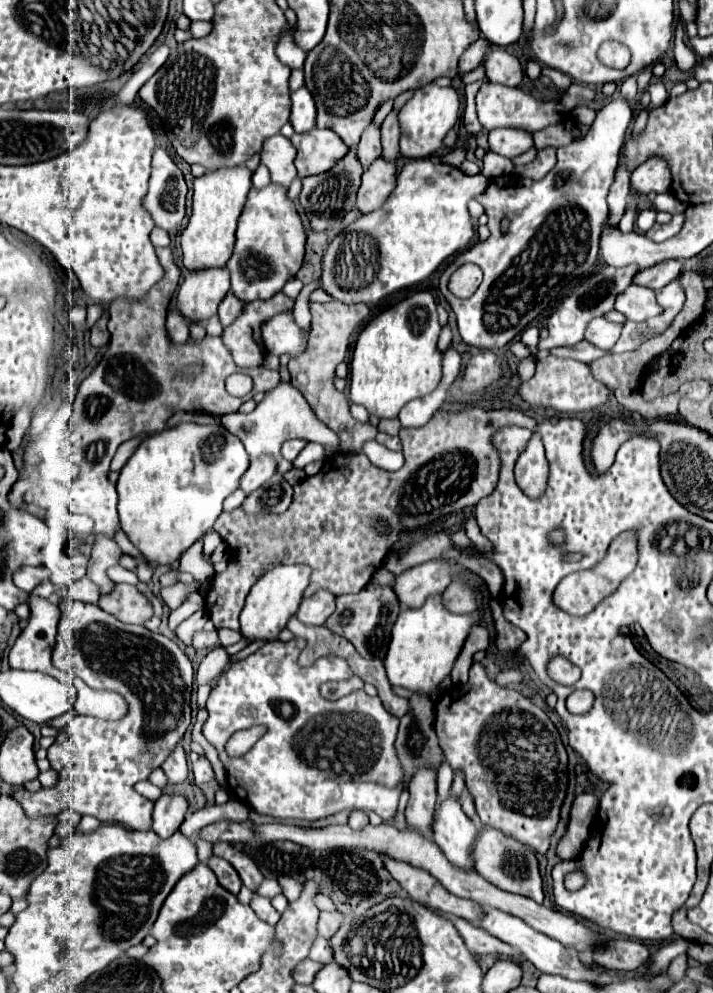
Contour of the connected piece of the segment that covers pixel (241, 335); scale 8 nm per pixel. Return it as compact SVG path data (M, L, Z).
M277 292L269 300L255 300L243 306L241 316L223 330L223 342L231 350L237 366L259 366L263 364L265 348L261 340L261 324L271 316L291 310L295 300Z

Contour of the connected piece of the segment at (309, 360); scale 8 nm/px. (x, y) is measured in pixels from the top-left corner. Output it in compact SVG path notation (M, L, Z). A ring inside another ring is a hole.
M309 304L311 308L311 334L309 334L309 348L299 356L291 360L291 380L293 386L305 396L305 400L311 404L313 412L319 420L323 420L333 432L339 436L339 448L347 454L359 454L363 452L363 444L369 440L375 440L377 428L371 424L361 424L349 414L349 402L347 396L333 386L333 374L335 366L343 362L345 352L349 348L351 334L357 330L359 324L369 314L369 308L365 304L345 306L345 304Z

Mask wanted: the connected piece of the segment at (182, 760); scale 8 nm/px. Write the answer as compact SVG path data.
M177 744L173 756L169 756L161 768L163 768L165 776L169 778L169 784L181 784L187 780L189 766L187 766L187 758L185 758L181 744Z

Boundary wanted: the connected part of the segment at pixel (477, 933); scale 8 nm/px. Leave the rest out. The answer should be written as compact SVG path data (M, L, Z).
M429 908L429 910L433 910L439 916L447 918L457 928L457 932L463 936L465 946L469 948L471 954L479 952L479 954L499 954L499 956L505 956L505 958L519 958L519 954L517 954L515 948L509 948L509 944L497 940L495 936L487 934L479 926L473 926L469 920L463 920L463 918L453 916L453 914L445 914L445 912L435 910L435 908Z

